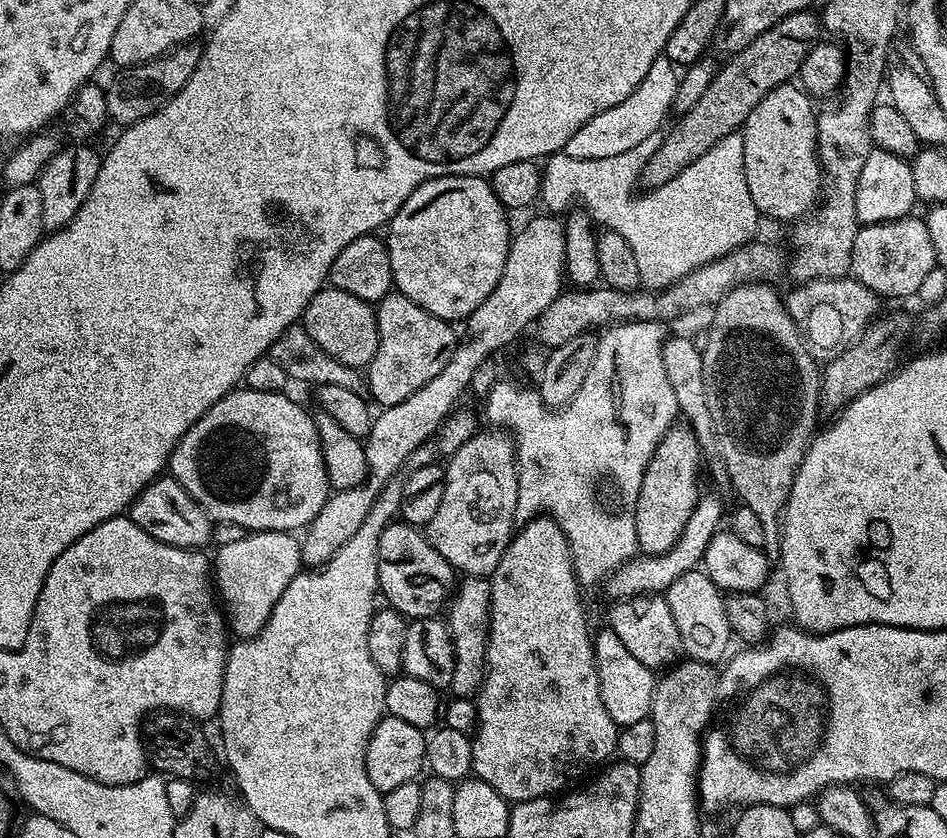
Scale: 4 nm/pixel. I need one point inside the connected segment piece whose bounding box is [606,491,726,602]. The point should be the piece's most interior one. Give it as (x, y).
(643, 575)

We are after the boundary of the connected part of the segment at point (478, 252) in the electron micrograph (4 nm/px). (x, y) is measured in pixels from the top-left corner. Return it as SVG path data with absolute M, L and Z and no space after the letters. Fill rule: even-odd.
M439 176L433 180L428 180L422 186L418 186L418 190L414 190L414 194L410 194L410 198L406 198L406 202L402 202L402 206L394 214L394 218L386 228L386 233L388 232L386 245L395 291L406 294L406 298L410 298L410 302L418 302L418 306L422 306L422 310L426 310L438 318L449 322L467 321L468 316L474 314L474 310L478 310L478 306L482 306L482 302L486 302L486 298L490 298L494 286L498 286L498 278L502 278L502 266L506 266L506 254L510 243L508 216L509 213L498 202L491 183L483 176Z

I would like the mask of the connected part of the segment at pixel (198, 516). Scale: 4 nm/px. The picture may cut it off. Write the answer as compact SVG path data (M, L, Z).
M171 474L157 476L137 494L135 500L132 501L130 518L135 524L142 526L142 530L146 530L146 534L150 534L154 538L158 538L158 542L166 542L170 546L200 550L205 547L204 543L209 543L212 540L212 529L214 527L212 517L208 515L208 511L198 501L190 498L190 494Z

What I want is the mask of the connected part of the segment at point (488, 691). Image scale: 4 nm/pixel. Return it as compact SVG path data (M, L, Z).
M547 514L533 516L525 524L528 525L508 541L490 577L492 612L488 616L488 663L482 686L474 697L477 725L471 737L475 779L494 786L509 802L555 797L587 768L603 765L617 755L618 725L606 714L602 702L594 636L591 631L588 633L588 620L580 601L582 585L572 565L568 539Z

